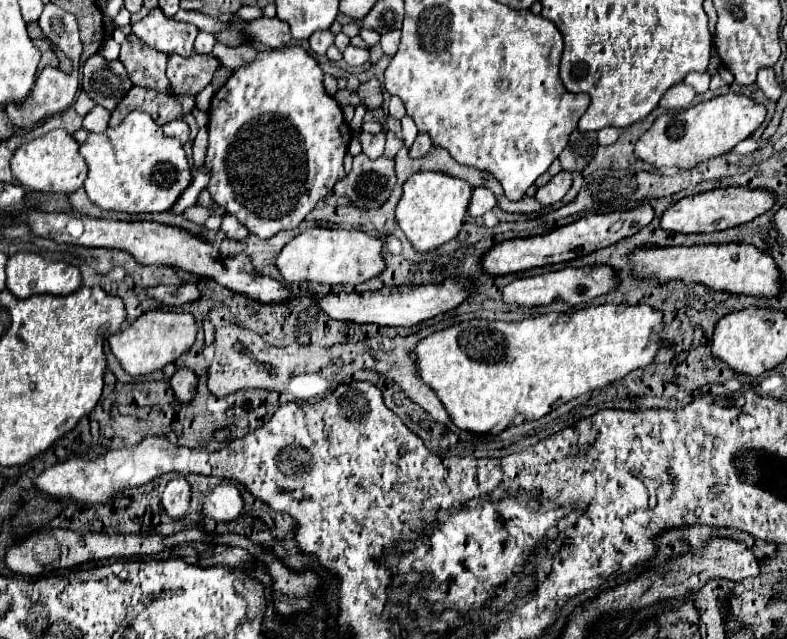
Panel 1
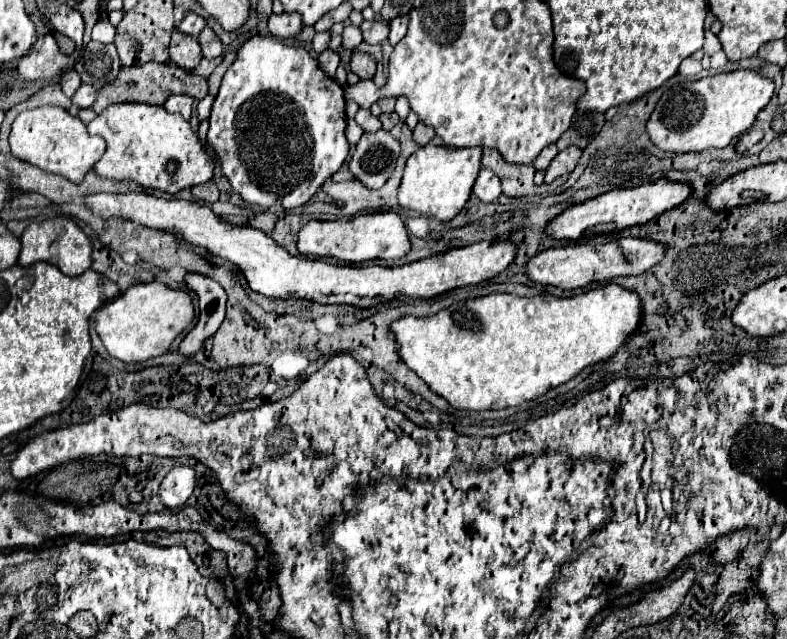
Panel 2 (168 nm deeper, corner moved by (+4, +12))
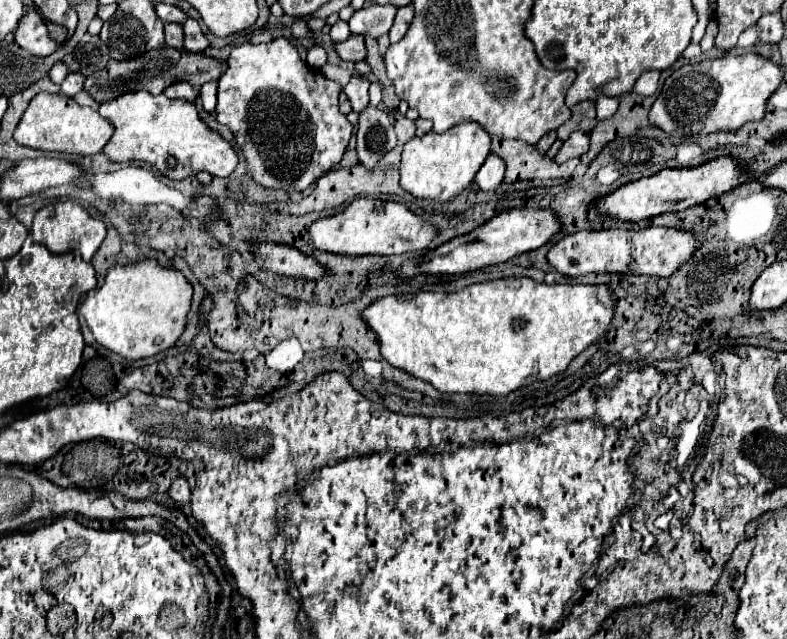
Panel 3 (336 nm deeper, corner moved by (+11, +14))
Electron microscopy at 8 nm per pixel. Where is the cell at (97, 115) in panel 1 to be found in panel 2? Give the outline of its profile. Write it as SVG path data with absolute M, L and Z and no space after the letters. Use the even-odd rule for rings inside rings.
M82 85L82 87L74 93L72 103L76 103L80 109L90 109L90 107L94 105L94 101L96 101L96 95L98 95L98 91L96 91L94 87Z

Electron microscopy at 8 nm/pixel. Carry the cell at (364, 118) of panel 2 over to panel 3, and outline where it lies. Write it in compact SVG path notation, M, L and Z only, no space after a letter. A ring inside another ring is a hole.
M353 75L349 79L349 83L345 85L345 95L349 97L351 105L353 105L353 111L361 113L361 109L365 109L369 105L369 79L363 77L363 75Z

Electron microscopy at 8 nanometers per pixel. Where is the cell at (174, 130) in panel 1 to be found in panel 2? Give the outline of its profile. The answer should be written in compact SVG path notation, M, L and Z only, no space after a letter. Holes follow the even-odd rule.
M174 95L174 97L170 97L170 99L164 103L164 109L166 109L168 113L178 113L178 115L182 115L182 119L190 121L192 101L194 101L194 99L188 97L188 95Z

